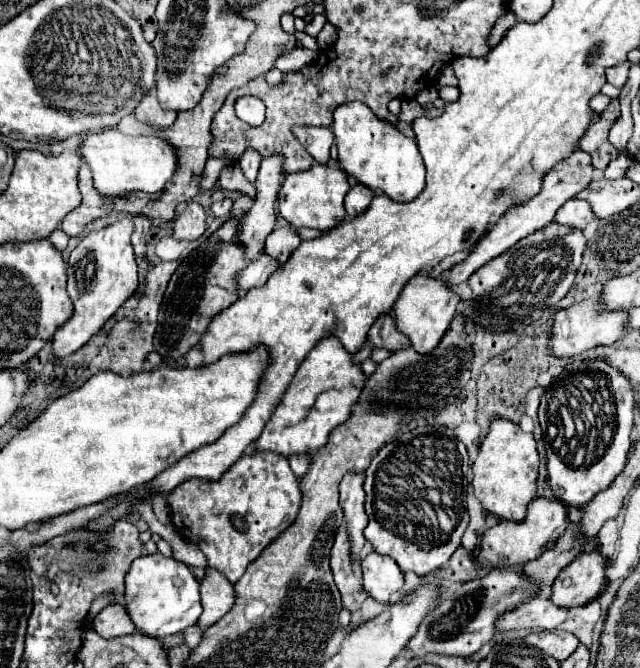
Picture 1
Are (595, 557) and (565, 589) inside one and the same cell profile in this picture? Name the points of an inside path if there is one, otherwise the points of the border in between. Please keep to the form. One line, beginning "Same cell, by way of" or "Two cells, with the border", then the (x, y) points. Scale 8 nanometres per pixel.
Same cell, by way of (594, 577), (571, 592)

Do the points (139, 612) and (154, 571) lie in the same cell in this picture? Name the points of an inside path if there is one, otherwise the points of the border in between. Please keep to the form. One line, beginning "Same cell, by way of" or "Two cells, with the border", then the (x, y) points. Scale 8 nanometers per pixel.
Same cell, by way of (144, 592)

